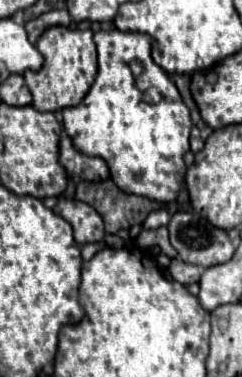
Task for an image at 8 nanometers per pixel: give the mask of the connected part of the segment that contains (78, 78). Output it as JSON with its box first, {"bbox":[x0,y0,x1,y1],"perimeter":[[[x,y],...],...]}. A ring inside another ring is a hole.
{"bbox":[25,27,97,111],"perimeter":[[[51,27],[37,41],[39,53],[45,57],[45,63],[39,71],[25,71],[25,83],[33,95],[33,107],[37,111],[61,111],[65,107],[75,107],[87,95],[91,83],[97,75],[97,51],[93,43],[93,33],[69,29],[69,27]]]}

